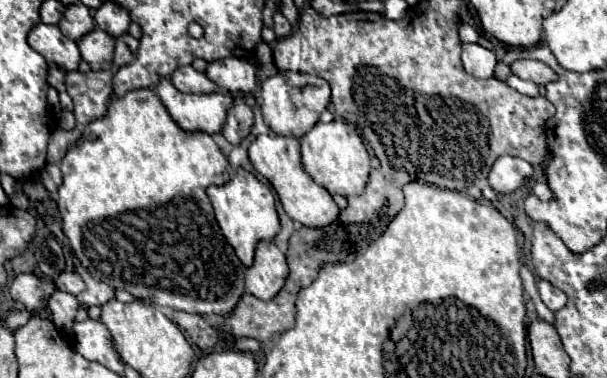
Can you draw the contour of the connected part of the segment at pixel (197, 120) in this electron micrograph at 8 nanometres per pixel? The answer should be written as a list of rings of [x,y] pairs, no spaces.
[[[162,77],[156,87],[158,97],[166,105],[172,119],[186,131],[208,131],[220,133],[226,113],[232,105],[232,97],[224,93],[212,95],[190,95],[180,93],[168,77]]]

